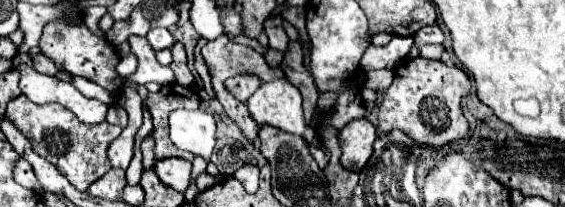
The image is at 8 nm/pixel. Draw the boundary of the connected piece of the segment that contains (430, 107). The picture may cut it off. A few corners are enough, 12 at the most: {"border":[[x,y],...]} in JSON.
{"border":[[402,61],[380,131],[442,149],[462,137],[464,71]]}

